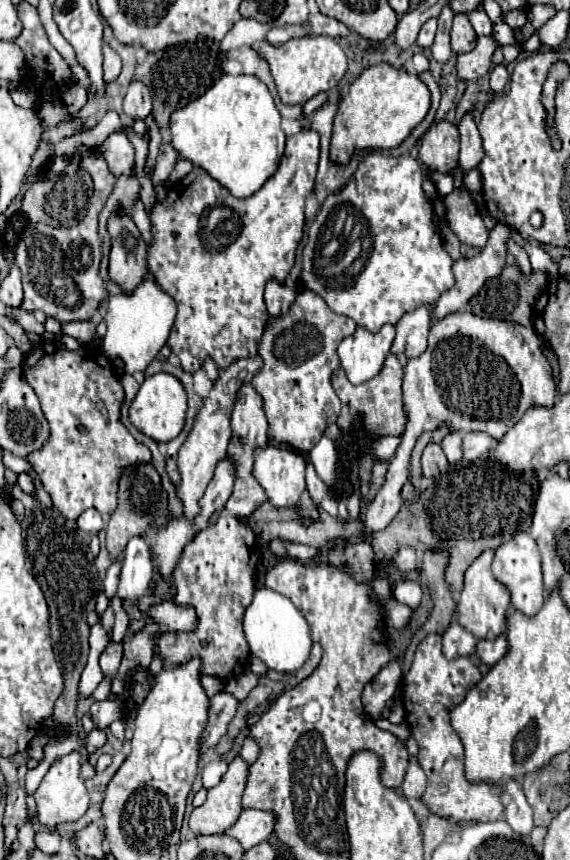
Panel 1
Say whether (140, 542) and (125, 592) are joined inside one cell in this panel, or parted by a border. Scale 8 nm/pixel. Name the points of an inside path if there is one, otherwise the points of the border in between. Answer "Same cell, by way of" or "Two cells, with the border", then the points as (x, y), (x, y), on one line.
Same cell, by way of (133, 546), (128, 575)

